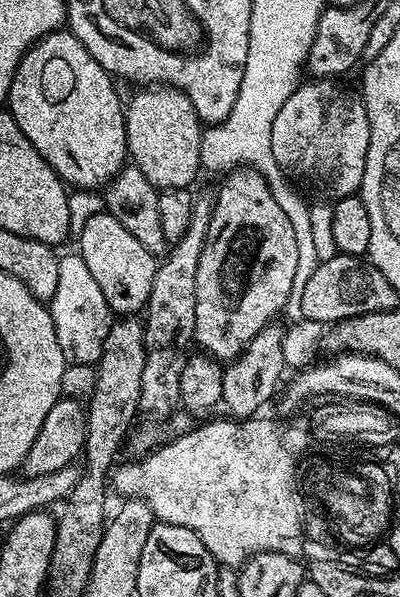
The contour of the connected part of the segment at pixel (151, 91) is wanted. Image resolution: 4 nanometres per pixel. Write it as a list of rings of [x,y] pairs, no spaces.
[[[149,85],[124,104],[128,158],[158,189],[189,189],[201,167],[201,118],[183,92],[168,85]]]

